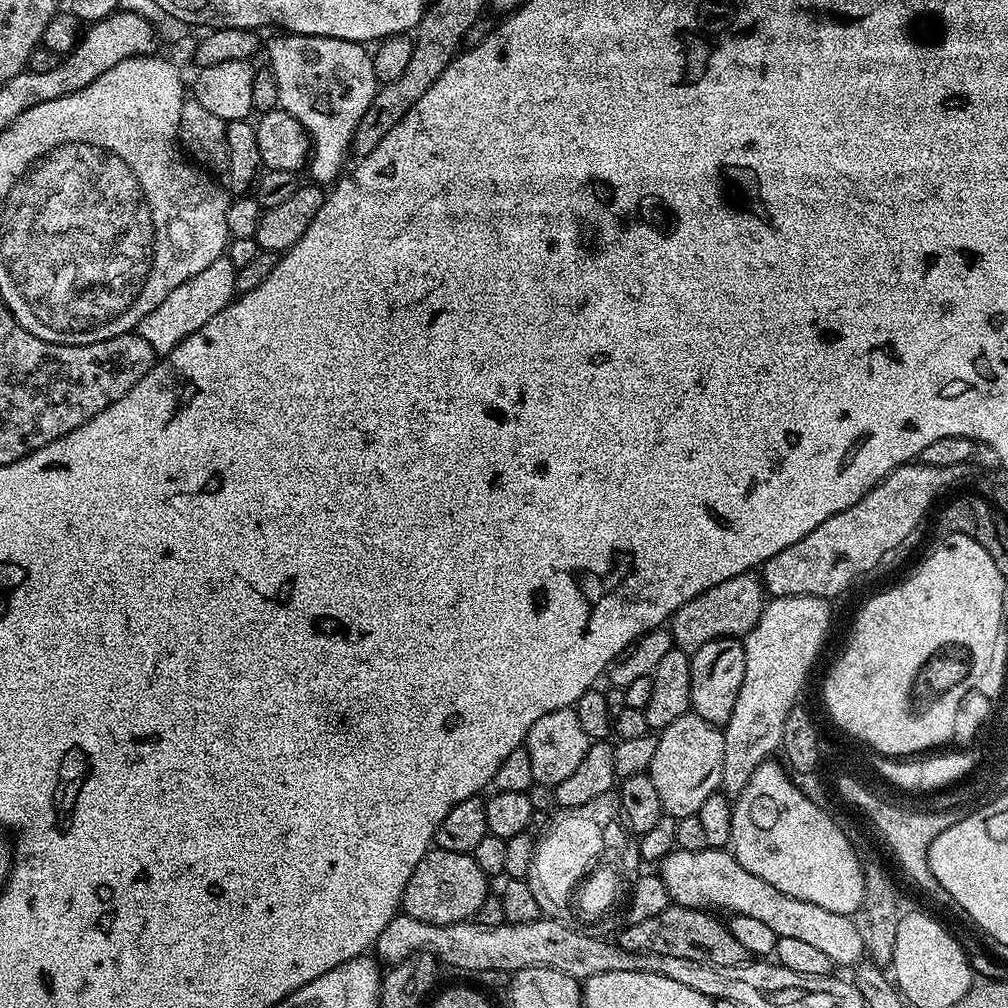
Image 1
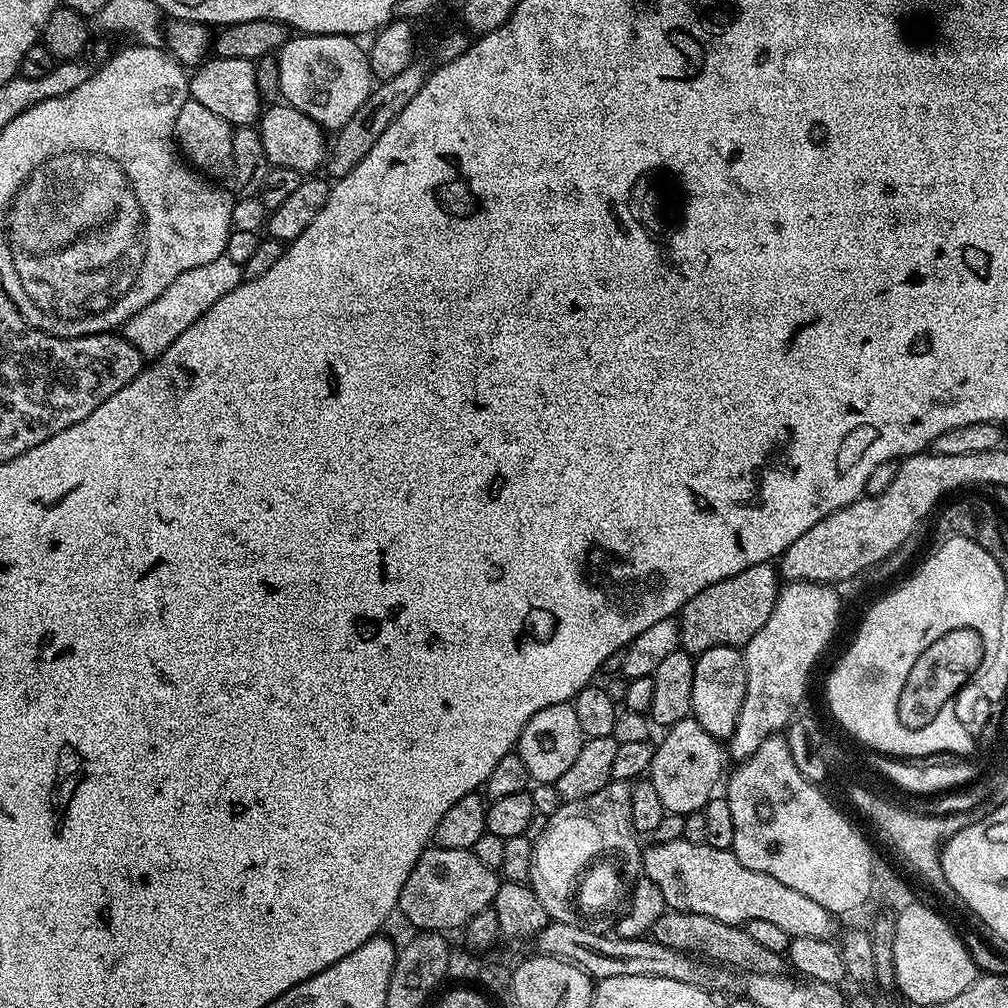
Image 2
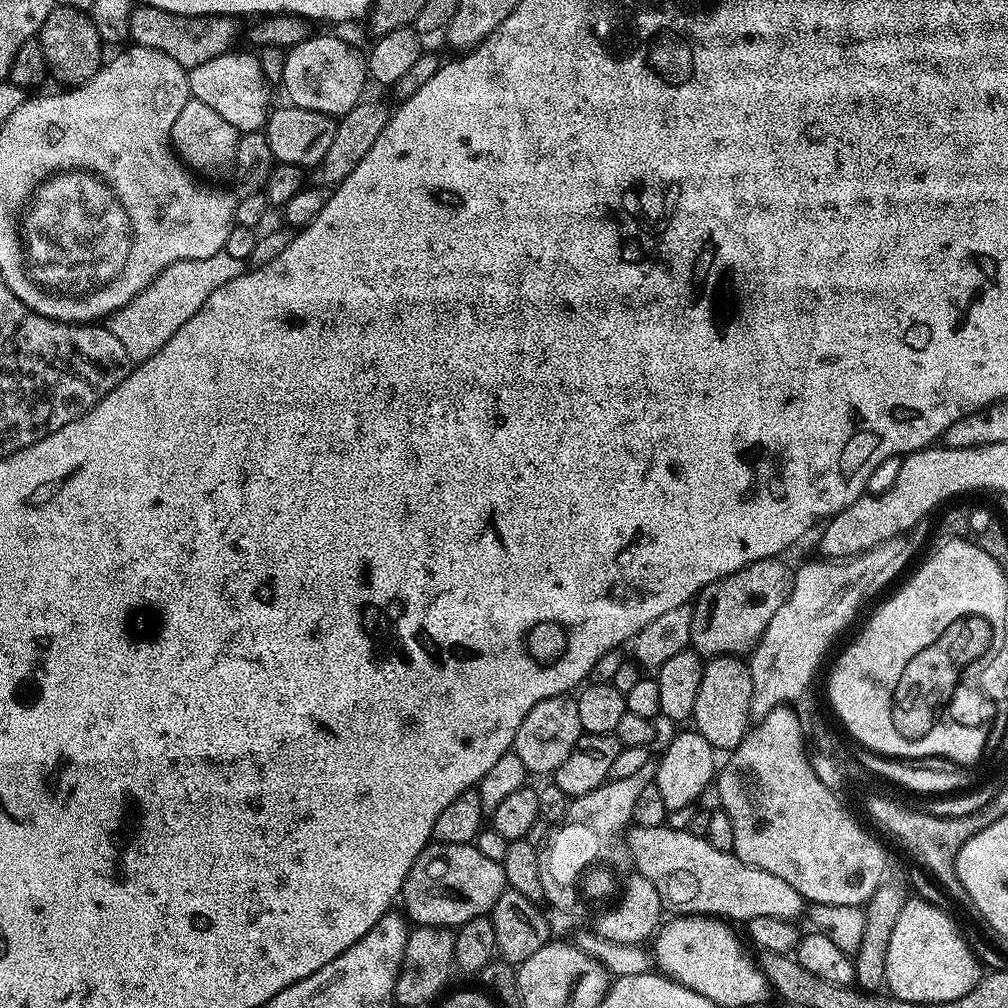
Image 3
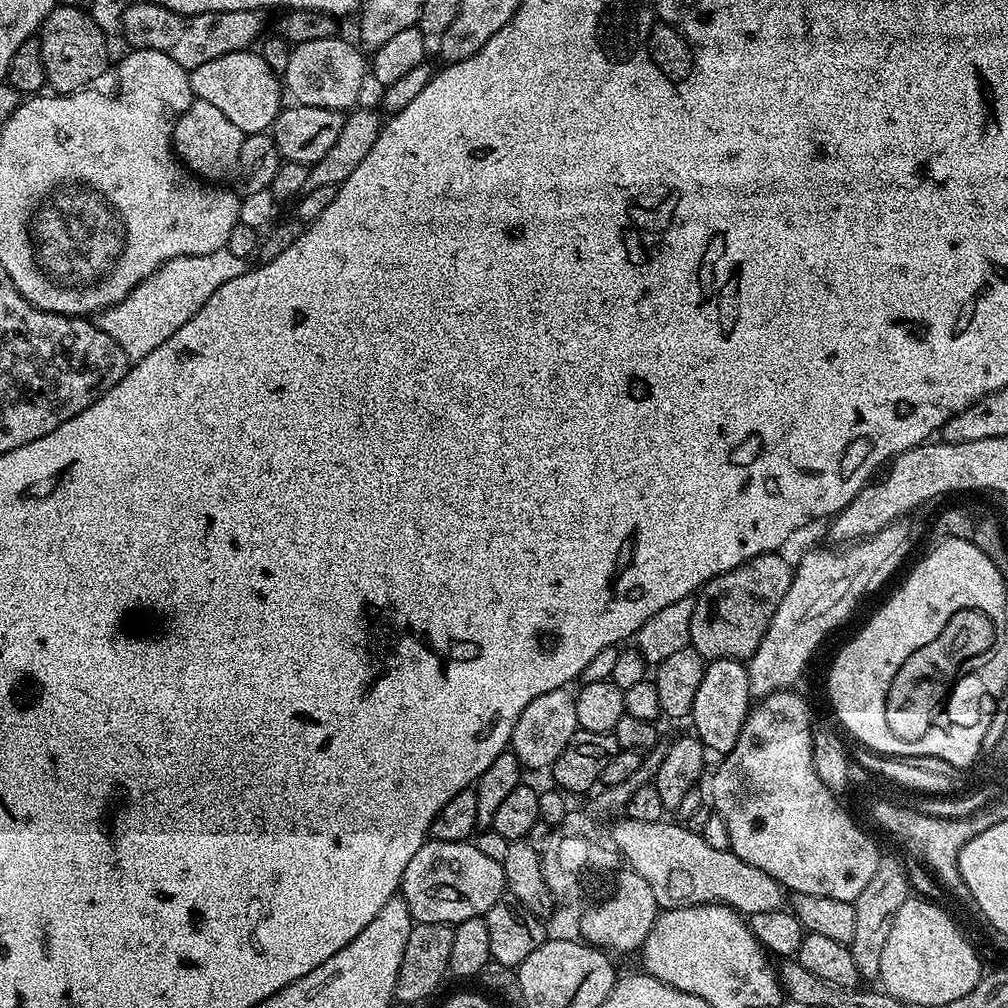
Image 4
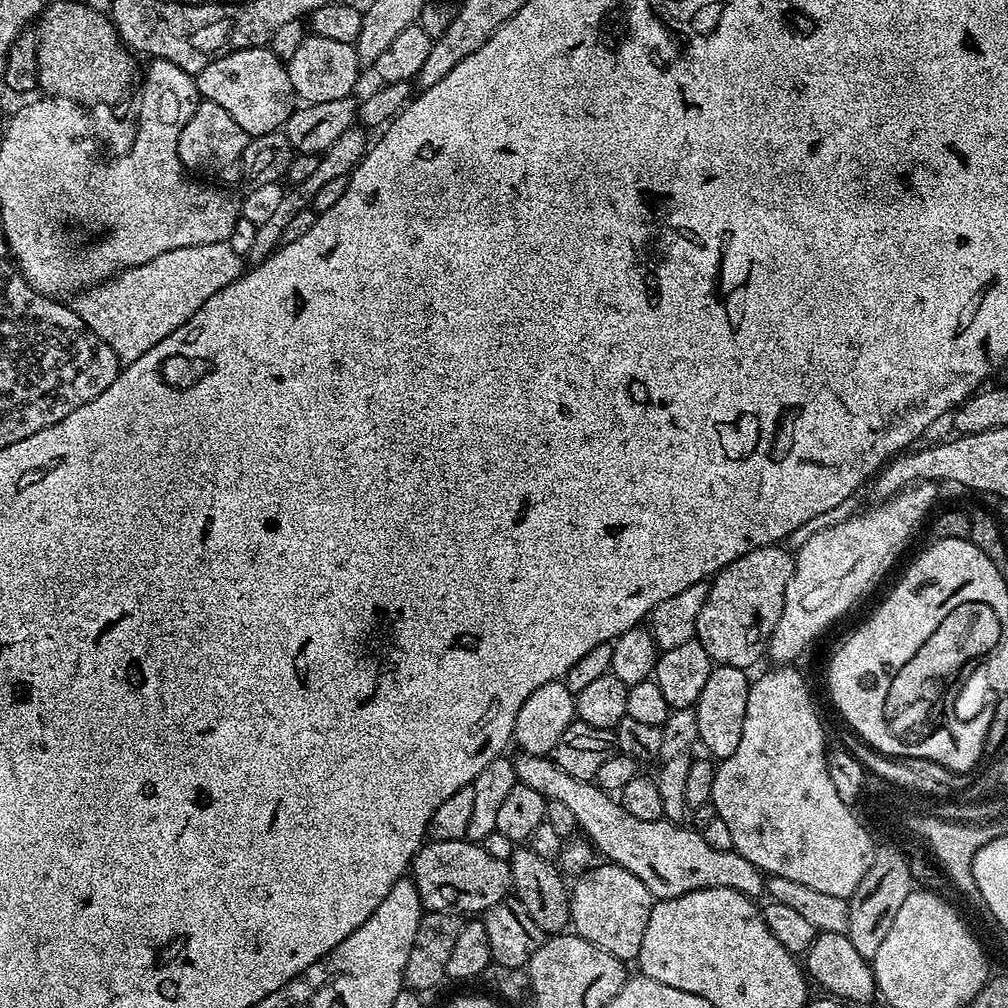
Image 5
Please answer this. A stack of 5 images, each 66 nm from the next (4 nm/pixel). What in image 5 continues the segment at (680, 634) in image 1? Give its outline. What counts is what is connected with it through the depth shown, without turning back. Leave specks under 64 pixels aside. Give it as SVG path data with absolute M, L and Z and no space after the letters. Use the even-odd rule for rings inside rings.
M767 544L765 548L755 548L742 558L730 562L716 573L708 589L708 597L696 619L695 639L710 654L710 658L720 666L734 666L745 670L765 659L768 651L768 639L774 634L774 626L778 626L778 618L782 618L782 606L786 598L786 586L790 586L790 578L796 565L795 555L787 552L784 546Z

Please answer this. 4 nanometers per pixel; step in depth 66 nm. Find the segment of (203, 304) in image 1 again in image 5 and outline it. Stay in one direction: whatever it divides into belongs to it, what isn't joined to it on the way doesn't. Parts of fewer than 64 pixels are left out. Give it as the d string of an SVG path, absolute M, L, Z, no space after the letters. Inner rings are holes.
M210 242L206 246L182 246L178 250L166 250L166 254L158 254L158 258L150 258L150 262L142 262L133 268L118 272L110 280L93 285L75 297L76 313L82 318L87 328L99 338L101 344L108 345L121 365L133 364L146 350L158 346L162 338L174 334L178 326L185 324L191 316L218 290L230 286L246 271L246 260L232 249L228 242Z

